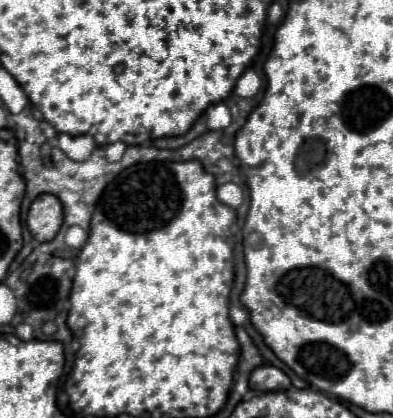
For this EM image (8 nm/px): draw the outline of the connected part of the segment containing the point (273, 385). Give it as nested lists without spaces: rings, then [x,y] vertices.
[[[258,366],[254,368],[254,372],[250,374],[250,388],[254,386],[254,390],[264,390],[264,392],[280,392],[280,390],[290,390],[290,378],[286,376],[286,372],[282,372],[276,366]]]

